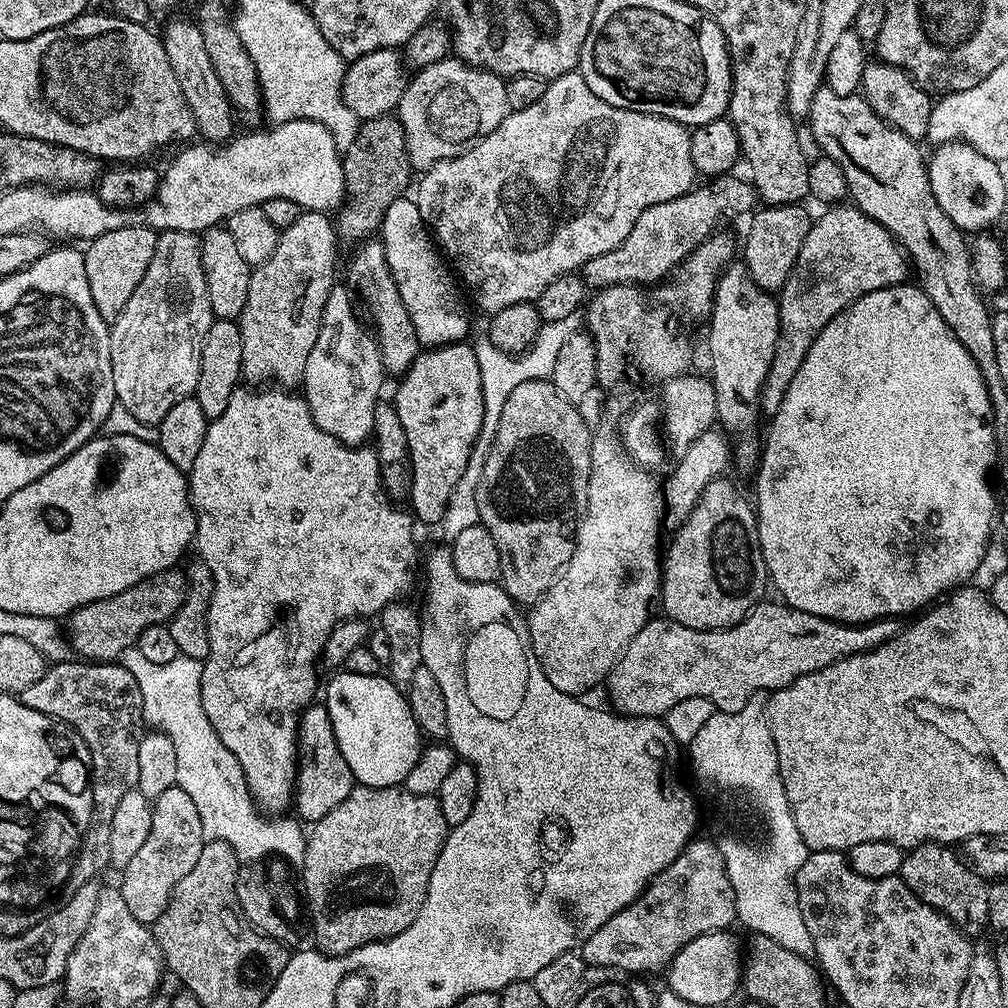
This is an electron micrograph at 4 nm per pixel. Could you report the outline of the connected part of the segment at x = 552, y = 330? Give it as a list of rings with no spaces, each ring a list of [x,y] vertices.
[[[583,311],[570,314],[567,318],[561,318],[559,322],[541,323],[538,338],[527,352],[522,352],[518,356],[511,356],[498,350],[498,346],[494,346],[487,335],[480,334],[480,337],[474,340],[476,357],[478,358],[478,374],[482,374],[484,417],[482,418],[480,436],[470,454],[470,462],[466,462],[466,471],[462,473],[462,478],[458,478],[458,486],[454,486],[454,494],[450,494],[450,506],[446,506],[446,514],[442,521],[445,537],[457,536],[462,534],[462,530],[480,523],[478,498],[476,497],[478,482],[482,478],[482,466],[486,462],[486,454],[490,450],[492,439],[498,430],[498,420],[502,418],[502,406],[506,406],[506,398],[510,398],[510,393],[517,386],[522,386],[522,382],[549,379],[554,370],[554,362],[558,362],[558,350],[562,350],[562,345],[570,339],[570,334],[581,331],[585,324],[586,316]]]

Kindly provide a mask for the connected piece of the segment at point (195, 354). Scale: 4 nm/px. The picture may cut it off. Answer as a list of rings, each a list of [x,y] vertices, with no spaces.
[[[182,230],[159,233],[154,246],[154,258],[150,258],[150,266],[146,266],[146,274],[142,274],[138,290],[130,294],[130,302],[126,302],[122,314],[118,314],[118,318],[110,324],[110,362],[114,370],[114,390],[119,407],[130,410],[138,422],[159,426],[162,418],[166,418],[167,412],[177,402],[193,395],[198,386],[200,351],[213,319],[202,270],[200,236]]]

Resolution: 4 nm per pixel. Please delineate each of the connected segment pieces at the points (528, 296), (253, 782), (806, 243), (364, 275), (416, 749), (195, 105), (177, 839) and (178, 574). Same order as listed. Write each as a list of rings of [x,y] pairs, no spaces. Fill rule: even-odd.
[[[573,70],[556,77],[549,83],[546,94],[534,102],[534,106],[526,106],[526,110],[509,111],[508,117],[494,131],[486,134],[482,142],[478,142],[466,154],[458,154],[454,158],[446,158],[442,162],[434,162],[434,166],[423,169],[420,185],[416,188],[414,199],[418,210],[428,225],[443,255],[454,265],[459,279],[468,283],[476,304],[487,314],[495,314],[506,310],[506,306],[514,306],[518,302],[533,303],[554,282],[554,278],[583,269],[590,258],[598,258],[598,254],[606,254],[606,250],[614,250],[626,234],[630,234],[634,222],[642,215],[642,210],[650,210],[658,202],[670,202],[670,198],[678,198],[691,192],[698,180],[694,166],[694,158],[690,156],[691,131],[685,125],[674,122],[670,118],[662,118],[654,114],[646,114],[638,110],[626,110],[618,106],[610,106],[610,102],[602,102],[590,86],[586,86],[586,78],[582,78],[579,70]]]
[[[237,386],[234,394],[230,398],[230,403],[227,404],[226,410],[222,413],[222,418],[211,421],[206,430],[206,438],[202,438],[202,450],[198,450],[198,458],[194,458],[194,466],[186,474],[188,477],[188,497],[192,499],[192,508],[196,511],[196,534],[194,537],[194,548],[197,548],[199,559],[206,562],[206,566],[210,566],[210,574],[214,582],[214,590],[210,598],[210,606],[208,607],[208,629],[210,630],[210,654],[202,661],[204,669],[202,670],[202,710],[206,710],[206,718],[210,718],[210,726],[214,726],[214,730],[218,734],[218,738],[222,738],[222,746],[226,746],[226,750],[230,750],[230,754],[234,754],[234,758],[238,758],[238,762],[242,766],[242,774],[246,774],[246,786],[250,790],[252,799],[256,802],[256,807],[265,814],[284,814],[284,812],[293,807],[294,793],[296,790],[296,770],[298,767],[298,733],[300,730],[300,715],[304,713],[305,708],[313,703],[318,696],[318,688],[316,692],[316,664],[321,663],[322,653],[326,646],[326,638],[330,638],[330,634],[334,630],[334,626],[338,626],[343,620],[351,620],[361,615],[360,608],[375,608],[381,610],[393,603],[397,599],[396,596],[408,583],[411,582],[412,567],[416,564],[416,532],[412,529],[414,525],[414,517],[411,511],[400,508],[395,508],[392,505],[393,497],[386,491],[383,481],[381,480],[380,459],[377,456],[377,450],[372,446],[361,446],[359,448],[350,448],[348,445],[338,442],[338,438],[334,438],[330,434],[326,434],[326,430],[322,430],[314,422],[314,418],[310,414],[310,406],[304,401],[303,395],[297,394],[292,390],[285,390],[280,386],[264,386],[257,390],[252,386]]]
[[[832,206],[813,219],[810,230],[798,250],[798,258],[778,293],[780,337],[774,346],[774,362],[760,395],[760,410],[765,417],[778,414],[790,381],[798,374],[814,338],[839,312],[845,312],[867,292],[889,288],[909,279],[910,261],[896,240],[882,226],[855,206]]]
[[[369,238],[363,241],[355,252],[352,272],[360,283],[360,296],[368,303],[368,312],[372,315],[371,327],[374,329],[376,344],[382,354],[385,373],[389,377],[399,378],[408,371],[422,351],[418,330],[414,330],[410,310],[406,310],[402,294],[398,294],[398,282],[394,282],[394,274],[390,274],[390,262],[386,260],[383,243],[379,239]]]
[[[343,670],[337,671],[336,676],[328,684],[328,689],[323,689],[322,700],[328,705],[328,713],[330,714],[330,726],[334,726],[334,738],[338,738],[338,750],[342,750],[342,758],[346,758],[346,766],[350,766],[352,771],[353,781],[357,785],[366,788],[395,788],[403,785],[406,774],[410,774],[410,770],[414,766],[414,762],[418,762],[420,757],[420,749],[422,747],[422,733],[418,722],[414,718],[414,714],[408,705],[407,695],[401,689],[397,688],[387,675],[381,674],[378,676],[367,676],[366,674],[354,674],[353,672],[346,672]]]
[[[180,16],[165,26],[162,39],[166,59],[170,61],[170,70],[174,70],[174,78],[186,98],[186,106],[190,106],[190,114],[194,114],[199,139],[213,146],[227,144],[237,131],[237,121],[234,119],[234,109],[228,101],[226,90],[222,90],[222,78],[218,78],[214,65],[210,63],[210,54],[202,39],[202,30],[198,30],[195,19],[188,17],[187,20],[186,17]]]
[[[179,786],[158,794],[152,805],[150,835],[138,849],[138,854],[134,854],[130,866],[122,870],[121,876],[124,877],[118,881],[122,898],[126,898],[126,907],[134,918],[138,918],[138,922],[152,926],[158,918],[162,918],[162,910],[166,910],[174,894],[174,886],[190,874],[194,862],[198,862],[198,854],[202,854],[204,841],[202,818],[198,818],[198,809],[190,794]]]
[[[169,570],[148,576],[142,582],[122,590],[122,594],[114,594],[110,598],[75,608],[66,620],[66,639],[73,651],[87,661],[117,661],[125,650],[135,645],[142,630],[167,624],[172,619],[186,598],[187,589],[188,577],[183,571]]]

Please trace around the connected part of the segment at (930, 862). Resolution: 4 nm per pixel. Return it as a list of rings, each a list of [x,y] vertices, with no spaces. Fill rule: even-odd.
[[[935,842],[919,844],[905,855],[899,877],[914,894],[918,894],[918,898],[922,898],[922,902],[934,906],[943,916],[954,921],[965,936],[976,938],[983,928],[989,927],[989,881],[975,872],[955,847]]]

